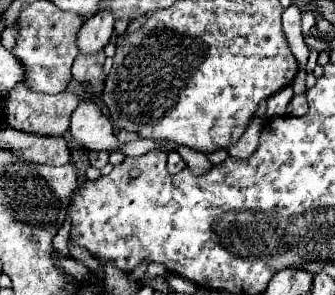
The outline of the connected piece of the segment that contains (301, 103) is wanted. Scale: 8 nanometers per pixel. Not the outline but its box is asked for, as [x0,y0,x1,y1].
[288,94,308,116]

